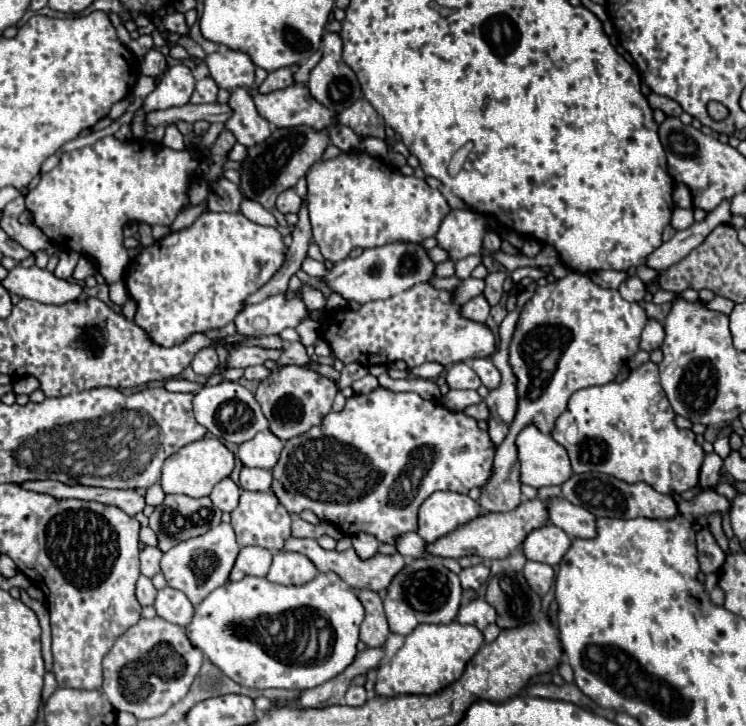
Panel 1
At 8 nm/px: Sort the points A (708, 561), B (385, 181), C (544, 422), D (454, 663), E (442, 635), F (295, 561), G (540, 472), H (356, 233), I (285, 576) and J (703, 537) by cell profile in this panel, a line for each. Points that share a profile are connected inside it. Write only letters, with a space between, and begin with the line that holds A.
A J
B H
C
D E
F I
G

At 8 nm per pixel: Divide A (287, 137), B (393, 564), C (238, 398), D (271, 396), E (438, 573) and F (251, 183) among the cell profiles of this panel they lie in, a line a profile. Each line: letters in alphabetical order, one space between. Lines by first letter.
A F
B
C
D
E

